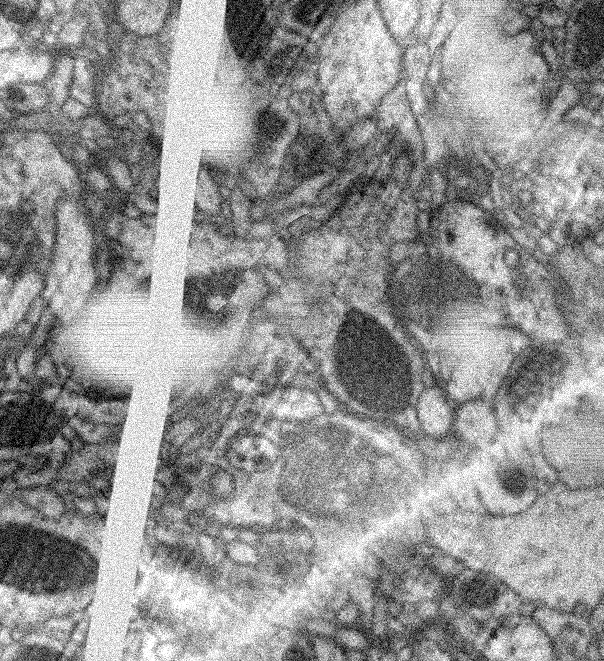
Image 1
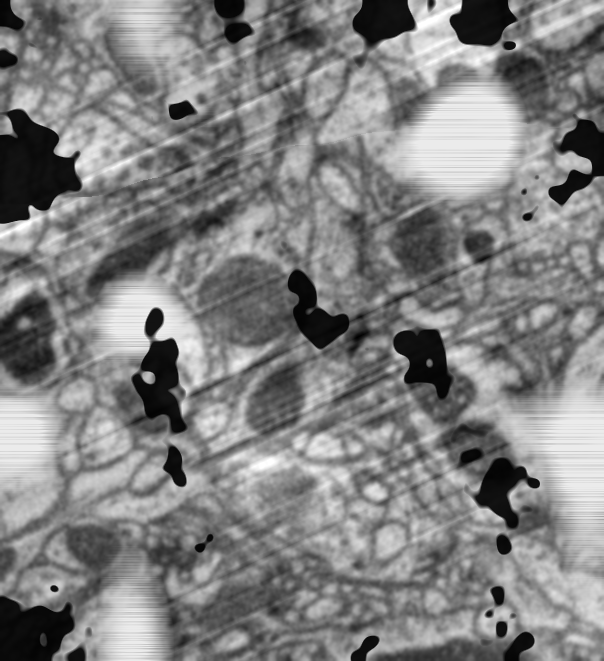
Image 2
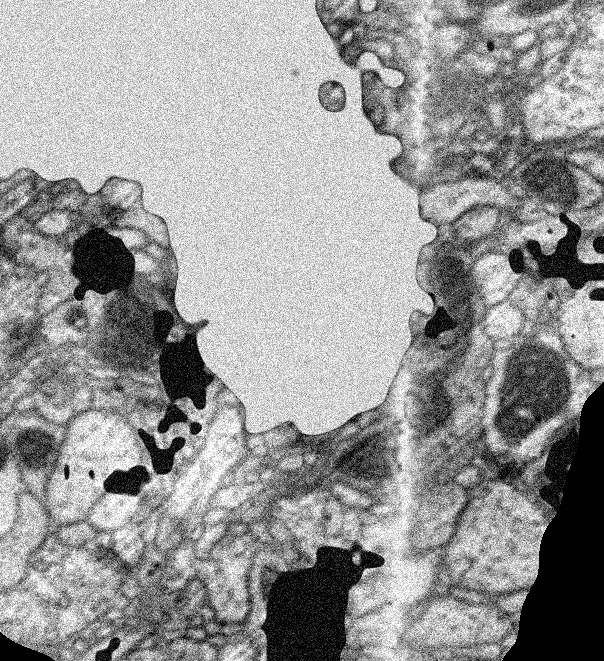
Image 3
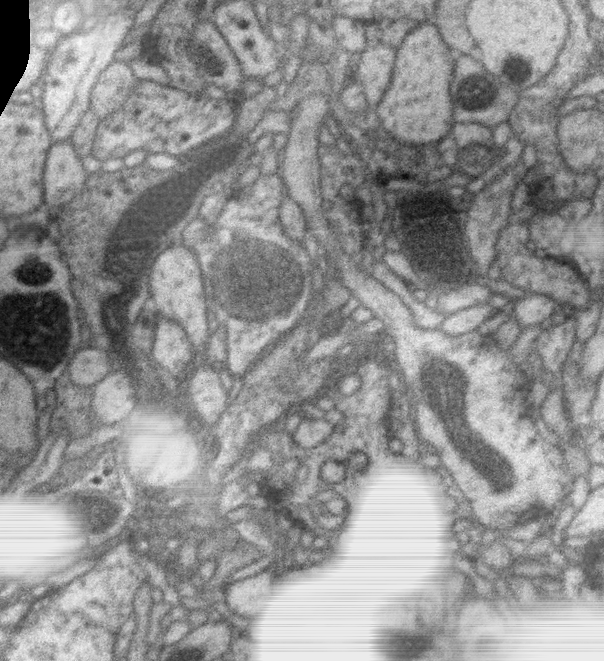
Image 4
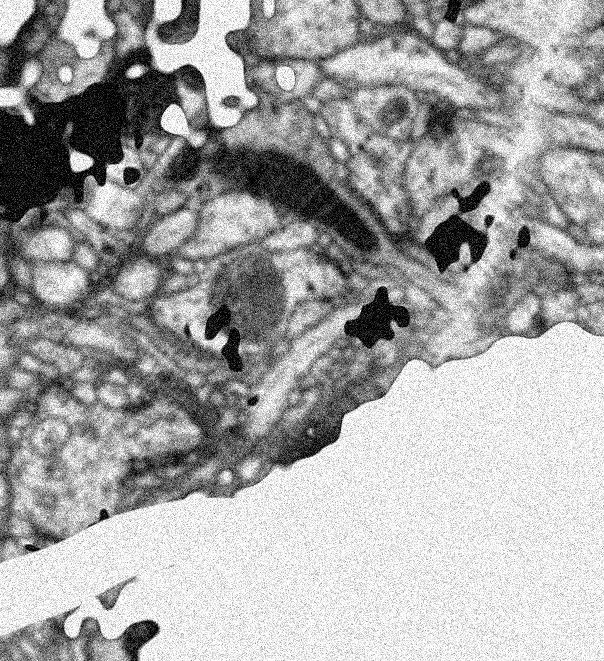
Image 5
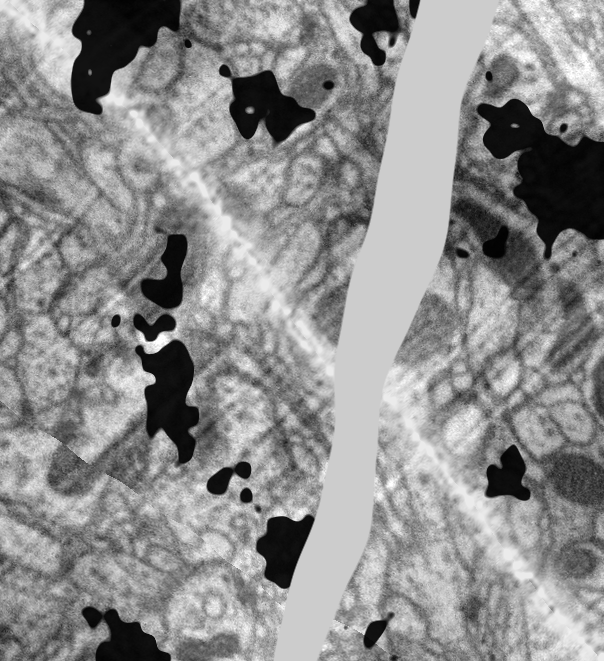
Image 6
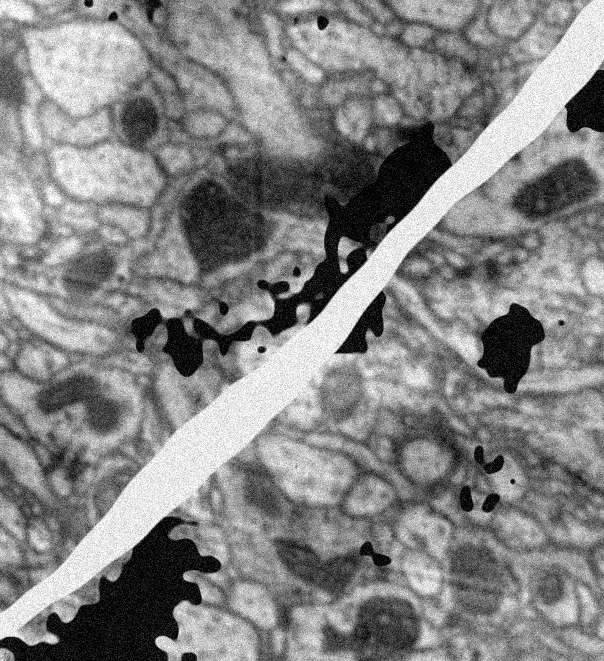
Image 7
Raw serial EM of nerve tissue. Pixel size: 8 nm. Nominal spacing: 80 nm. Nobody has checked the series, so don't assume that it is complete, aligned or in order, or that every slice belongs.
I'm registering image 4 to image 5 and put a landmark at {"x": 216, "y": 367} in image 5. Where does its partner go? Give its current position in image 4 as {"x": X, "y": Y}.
{"x": 314, "y": 329}

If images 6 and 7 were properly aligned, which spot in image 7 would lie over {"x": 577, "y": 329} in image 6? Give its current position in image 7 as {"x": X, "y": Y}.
{"x": 333, "y": 573}

